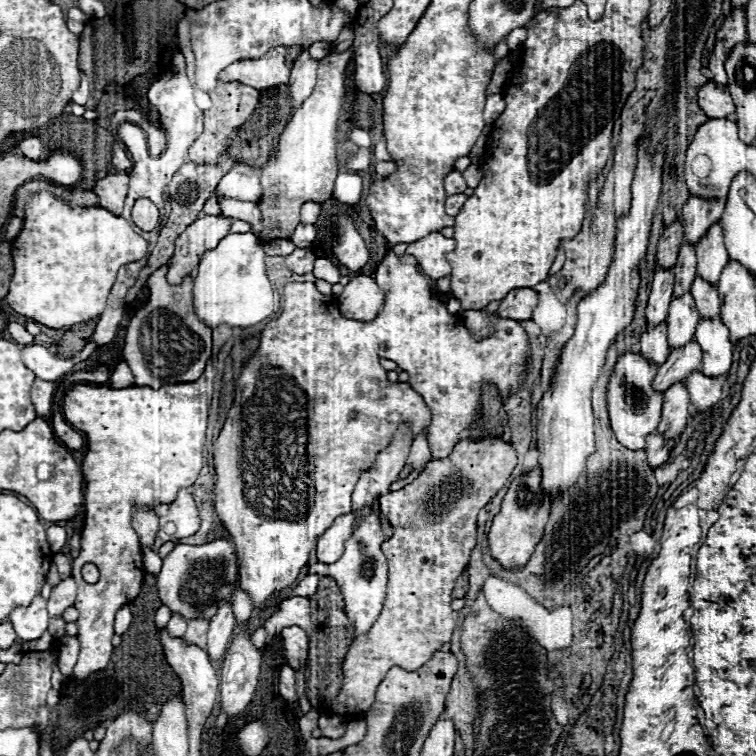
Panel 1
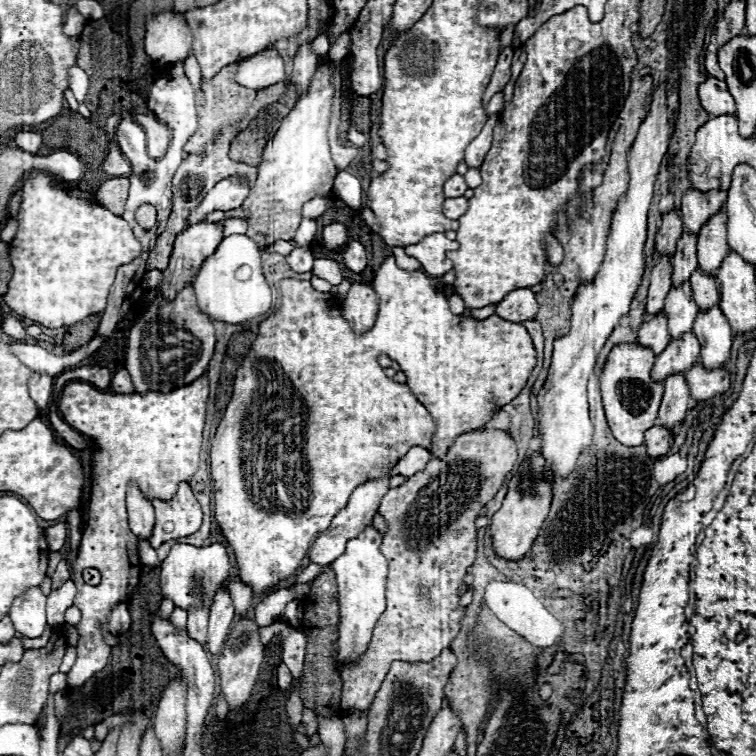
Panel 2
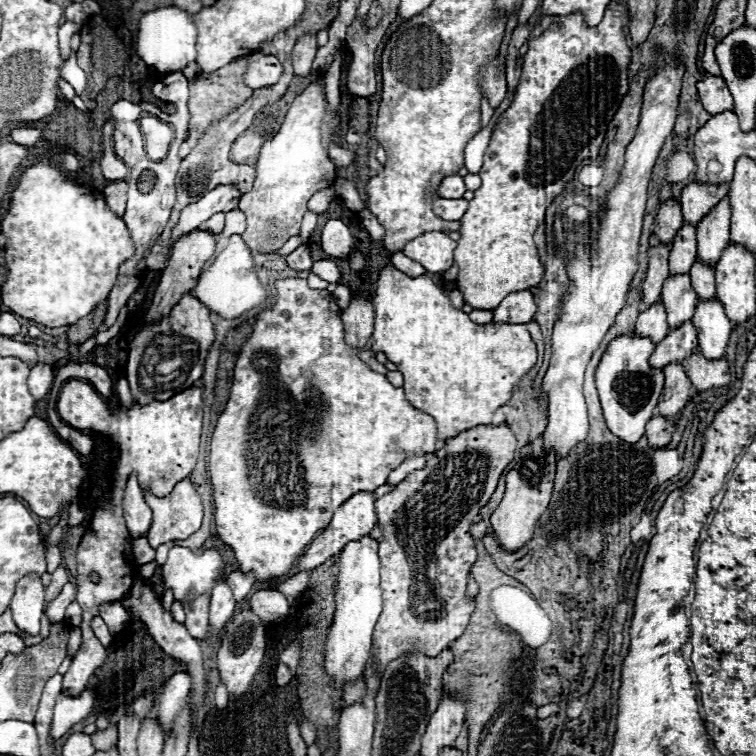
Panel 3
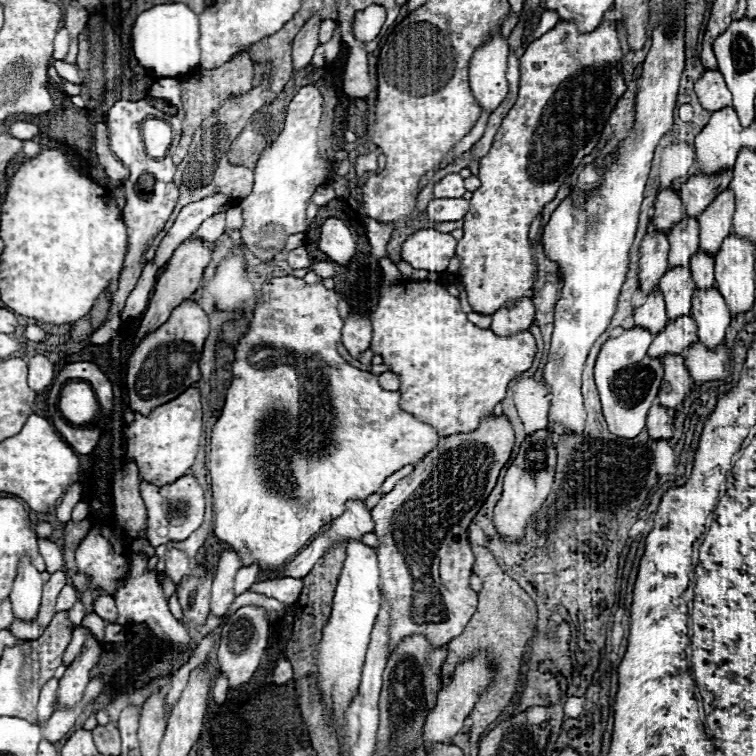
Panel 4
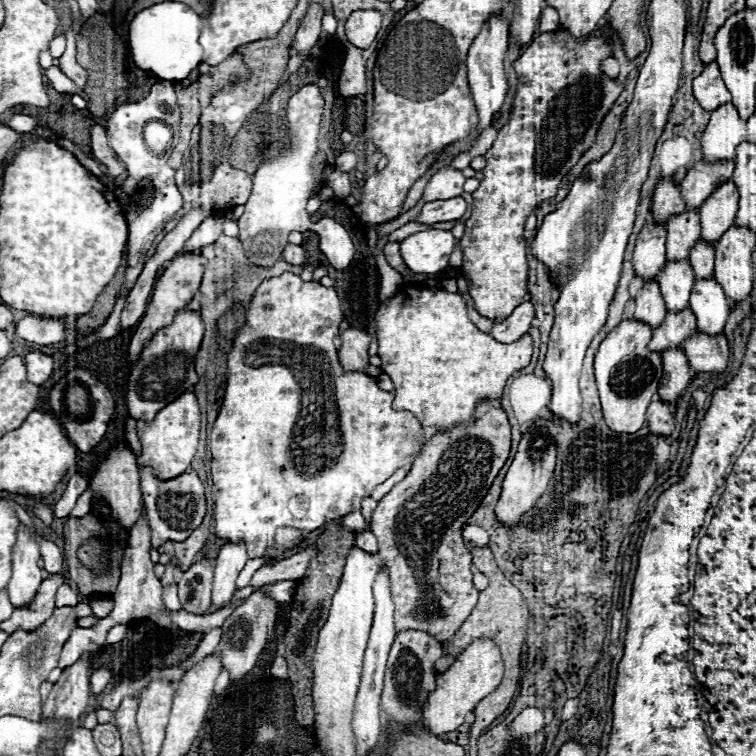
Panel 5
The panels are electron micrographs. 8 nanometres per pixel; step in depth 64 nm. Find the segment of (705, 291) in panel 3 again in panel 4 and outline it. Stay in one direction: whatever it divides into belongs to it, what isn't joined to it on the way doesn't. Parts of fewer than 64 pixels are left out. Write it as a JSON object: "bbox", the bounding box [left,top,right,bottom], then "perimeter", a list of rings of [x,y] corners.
{"bbox":[690,252,714,288],"perimeter":[[[696,252],[696,256],[692,256],[690,260],[690,270],[698,288],[714,286],[714,256],[708,256],[706,252]]]}

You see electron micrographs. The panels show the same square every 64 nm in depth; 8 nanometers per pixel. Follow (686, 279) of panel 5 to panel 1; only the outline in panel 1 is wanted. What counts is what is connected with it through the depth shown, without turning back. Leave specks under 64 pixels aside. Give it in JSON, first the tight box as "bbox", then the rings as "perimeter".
{"bbox":[666,292,700,348],"perimeter":[[[686,292],[684,296],[674,296],[668,308],[668,318],[666,318],[670,346],[678,348],[688,344],[694,338],[698,320],[700,320],[700,314],[696,312],[690,292]]]}

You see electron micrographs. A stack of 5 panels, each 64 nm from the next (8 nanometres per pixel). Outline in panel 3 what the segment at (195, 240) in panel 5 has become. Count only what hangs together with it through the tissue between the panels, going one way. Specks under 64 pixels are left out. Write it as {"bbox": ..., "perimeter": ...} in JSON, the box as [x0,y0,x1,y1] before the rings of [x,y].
{"bbox":[200,212,224,236],"perimeter":[[[222,212],[214,214],[214,216],[212,216],[212,218],[208,218],[200,228],[204,228],[206,232],[210,232],[210,234],[218,236],[218,234],[224,230],[224,214],[222,214]]]}

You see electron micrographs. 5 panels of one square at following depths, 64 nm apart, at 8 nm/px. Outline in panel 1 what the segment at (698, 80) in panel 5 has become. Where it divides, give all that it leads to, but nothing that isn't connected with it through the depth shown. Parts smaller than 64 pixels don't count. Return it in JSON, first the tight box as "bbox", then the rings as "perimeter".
{"bbox":[698,80,734,118],"perimeter":[[[710,80],[698,90],[700,108],[708,114],[708,118],[728,118],[734,114],[734,102],[724,84],[716,84]]]}

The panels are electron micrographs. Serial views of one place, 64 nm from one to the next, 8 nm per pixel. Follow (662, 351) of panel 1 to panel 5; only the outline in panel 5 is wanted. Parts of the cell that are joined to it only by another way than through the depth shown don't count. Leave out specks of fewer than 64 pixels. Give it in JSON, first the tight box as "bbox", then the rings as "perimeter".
{"bbox":[634,280,666,328],"perimeter":[[[646,280],[636,294],[636,312],[634,318],[650,324],[652,328],[660,326],[666,316],[666,304],[662,300],[656,280]]]}

